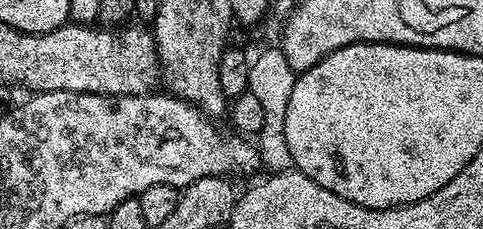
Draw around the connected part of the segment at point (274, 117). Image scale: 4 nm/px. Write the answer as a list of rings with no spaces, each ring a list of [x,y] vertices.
[[[281,48],[265,49],[249,62],[249,84],[247,91],[259,99],[263,106],[263,127],[259,134],[259,152],[261,164],[270,174],[286,173],[294,168],[291,159],[291,147],[287,147],[285,124],[287,123],[287,102],[291,99],[291,91],[295,88],[298,74],[287,63],[287,55]]]

